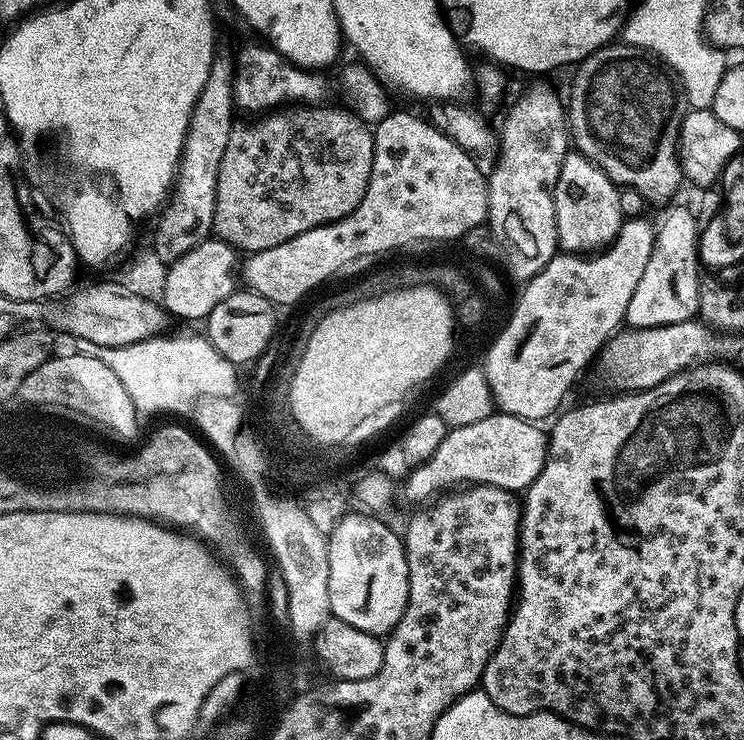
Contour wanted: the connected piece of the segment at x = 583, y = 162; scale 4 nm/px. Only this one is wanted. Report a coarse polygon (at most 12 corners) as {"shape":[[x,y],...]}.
{"shape":[[572,150],[552,197],[559,247],[607,249],[626,219],[612,179]]}

